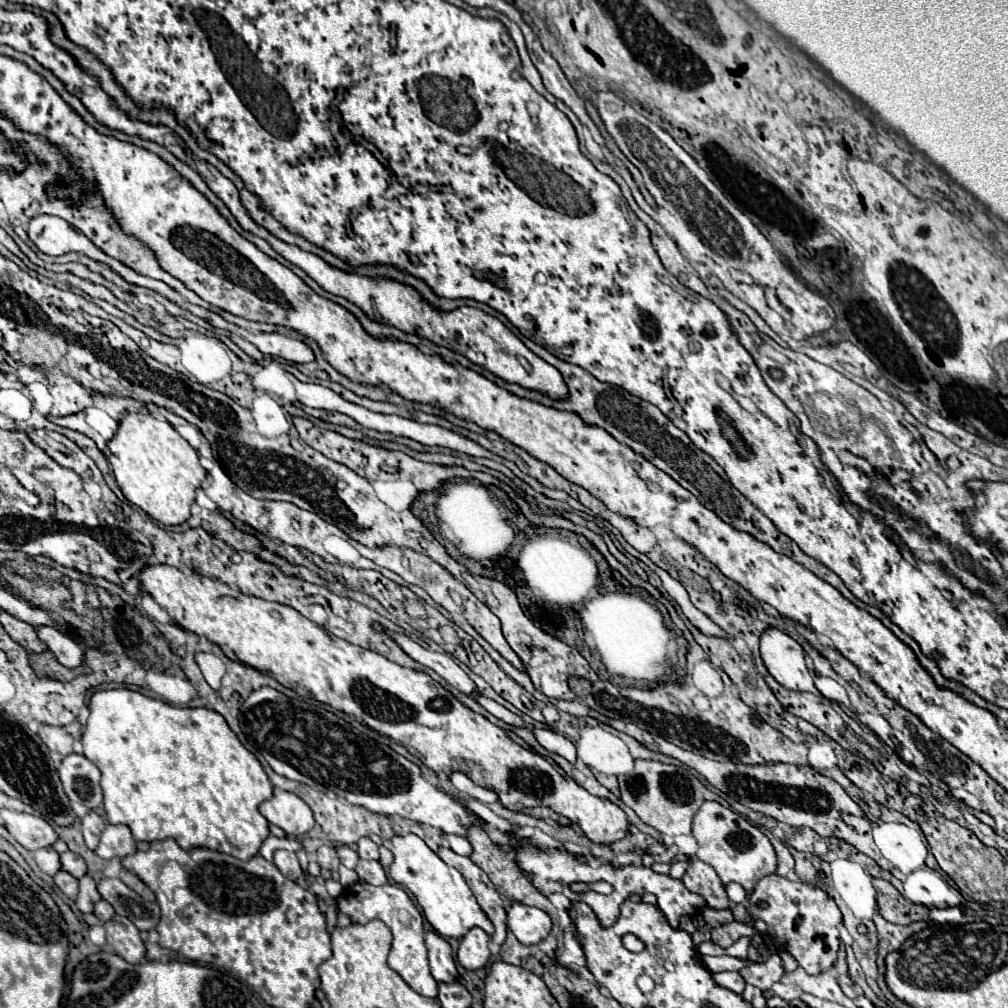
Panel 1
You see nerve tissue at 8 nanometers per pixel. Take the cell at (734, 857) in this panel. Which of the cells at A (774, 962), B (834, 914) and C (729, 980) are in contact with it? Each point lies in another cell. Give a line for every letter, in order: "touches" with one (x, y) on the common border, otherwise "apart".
A: apart
B: touches (759, 879)
C: apart

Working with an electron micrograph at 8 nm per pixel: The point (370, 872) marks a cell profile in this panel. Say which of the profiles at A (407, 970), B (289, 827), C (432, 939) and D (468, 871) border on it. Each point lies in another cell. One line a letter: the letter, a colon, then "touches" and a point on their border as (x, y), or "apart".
A: touches (372, 883)
B: apart
C: apart
D: apart

